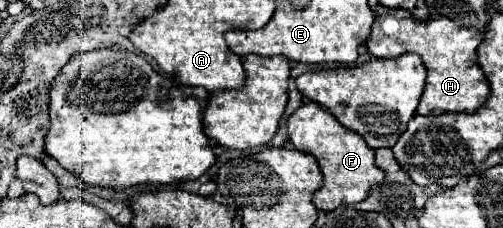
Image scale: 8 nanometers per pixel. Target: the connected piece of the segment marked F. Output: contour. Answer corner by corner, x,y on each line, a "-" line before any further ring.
304,103
290,115
288,135
294,147
314,155
322,169
324,183
314,195
314,205
320,211
332,211
340,205
360,203
376,185
384,181
384,171
376,167
376,153
366,145
364,137
338,125
338,121
334,121
334,117
330,117
330,113
326,113
326,109
322,109
318,103

